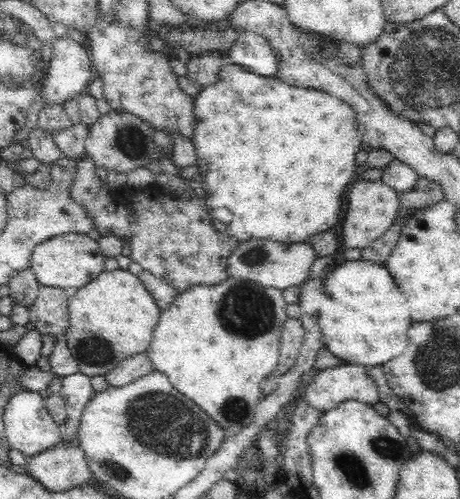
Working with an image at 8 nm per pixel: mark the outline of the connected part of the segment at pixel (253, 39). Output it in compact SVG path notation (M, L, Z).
M238 30L238 33L235 43L228 49L227 62L264 77L275 77L276 56L268 41L253 31Z

